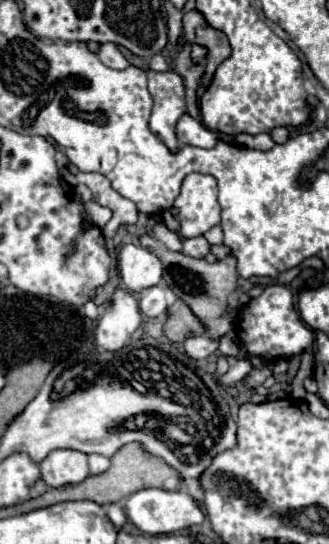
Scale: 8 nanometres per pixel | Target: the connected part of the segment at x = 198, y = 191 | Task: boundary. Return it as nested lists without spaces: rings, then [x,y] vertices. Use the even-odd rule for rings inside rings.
[[[191,173],[185,177],[179,197],[175,199],[179,211],[179,235],[199,237],[211,227],[219,225],[219,201],[217,181],[211,175]]]

